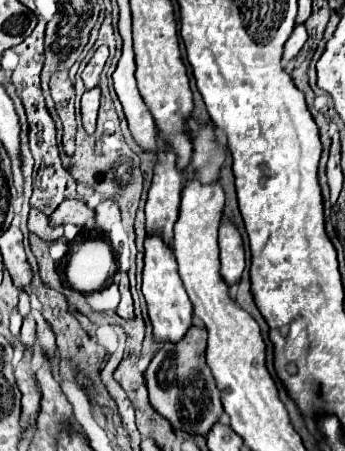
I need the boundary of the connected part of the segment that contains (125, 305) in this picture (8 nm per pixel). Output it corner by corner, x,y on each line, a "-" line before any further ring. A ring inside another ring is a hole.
123,276
121,282
125,282
125,284
119,284
119,290
121,290
121,302
119,302
119,306
117,306
117,314
123,316
123,318
133,318
135,314
133,314
133,300
131,300
127,276

